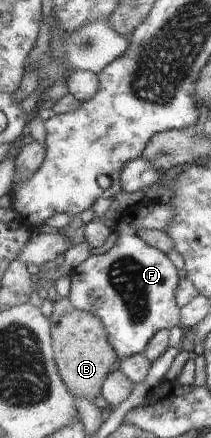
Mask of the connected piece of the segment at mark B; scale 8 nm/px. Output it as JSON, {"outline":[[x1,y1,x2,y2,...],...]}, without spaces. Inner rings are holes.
{"outline":[[63,298,55,303,55,310,50,318,54,326,56,361,59,364,60,375,68,384,72,395,95,401,103,396,108,376,116,370,121,370,123,366,122,356,112,346,107,327,98,314,80,310,70,298]]}

